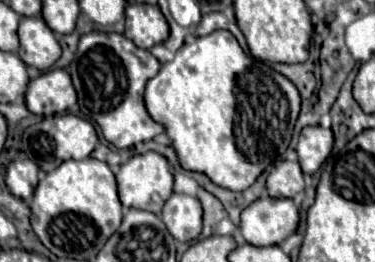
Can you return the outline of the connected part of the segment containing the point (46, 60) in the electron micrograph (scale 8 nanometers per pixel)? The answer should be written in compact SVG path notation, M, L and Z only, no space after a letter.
M41 16L21 18L19 22L19 58L27 66L35 66L39 70L49 70L61 56L61 46L53 34L53 30L45 24Z

